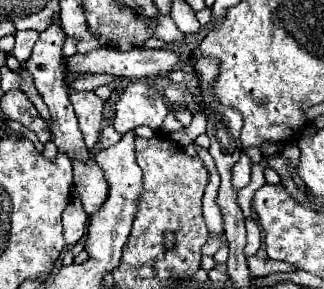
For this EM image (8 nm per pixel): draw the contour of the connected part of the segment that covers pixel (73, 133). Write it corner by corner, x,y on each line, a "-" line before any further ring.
52,16
52,24
40,32
40,38
34,46
32,56
28,58
28,62
20,64
18,72
30,72
34,76
34,84
36,90
40,92
42,100
46,102
50,116
52,116
52,142
58,146
58,150
66,152
70,158
90,158
90,152
80,136
80,128
76,124
76,114
72,112
72,104
68,100
68,84
66,84
66,64
64,64
64,54
62,54
62,46
64,46
64,30
62,30
62,22
58,16

